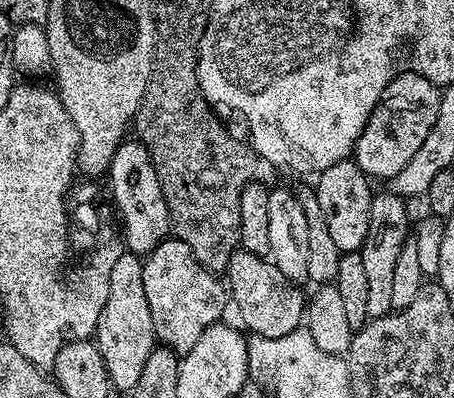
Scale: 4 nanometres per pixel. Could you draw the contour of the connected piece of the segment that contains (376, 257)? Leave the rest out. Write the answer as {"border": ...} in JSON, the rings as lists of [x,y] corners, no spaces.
{"border":[[[393,191],[374,193],[372,211],[368,214],[368,235],[360,250],[364,259],[364,271],[368,274],[368,318],[383,317],[392,310],[392,274],[396,258],[412,229],[406,205],[407,202]]]}

